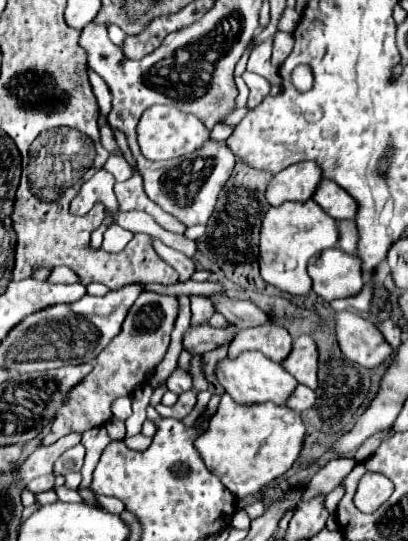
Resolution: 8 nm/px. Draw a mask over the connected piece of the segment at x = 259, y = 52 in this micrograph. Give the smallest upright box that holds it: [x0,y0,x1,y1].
[247,35,279,86]

